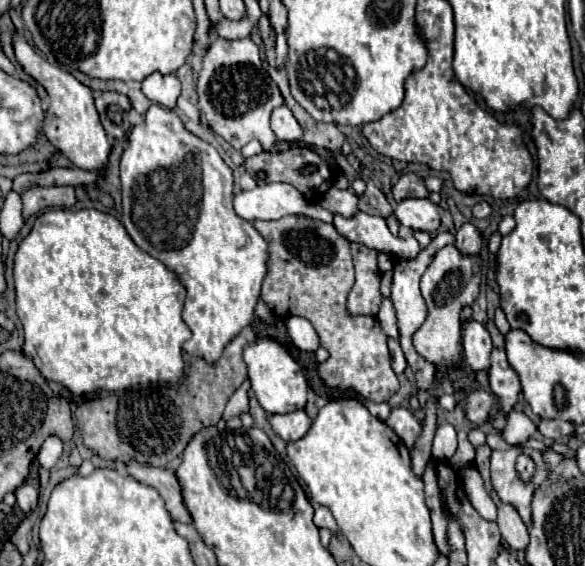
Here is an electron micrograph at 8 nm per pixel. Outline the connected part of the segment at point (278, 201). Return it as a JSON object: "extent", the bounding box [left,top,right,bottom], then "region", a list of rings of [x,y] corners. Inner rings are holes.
{"extent":[234,184,332,222],"region":[[[266,184],[254,190],[242,190],[234,196],[234,210],[240,218],[252,220],[278,220],[288,214],[308,216],[322,222],[332,222],[332,212],[312,204],[300,196],[292,184]]]}

